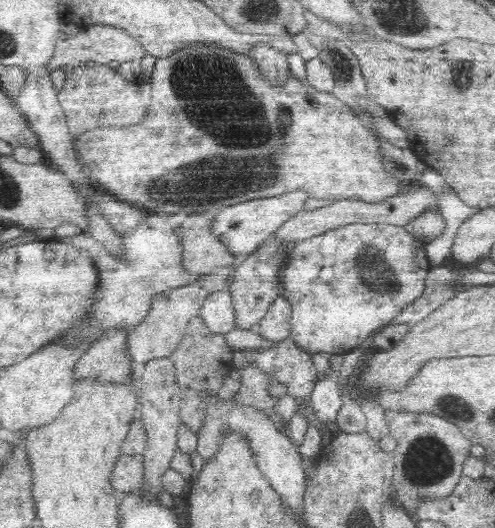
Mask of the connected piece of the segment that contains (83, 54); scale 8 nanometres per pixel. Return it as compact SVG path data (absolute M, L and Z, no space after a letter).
M93 25L93 27L77 33L75 37L67 37L65 40L59 40L53 57L48 63L47 70L50 74L55 69L64 69L64 72L67 74L69 71L73 71L75 67L81 67L81 65L116 65L123 63L123 61L140 60L145 54L145 48L125 33L125 31L115 29L115 27L107 27L107 25Z

